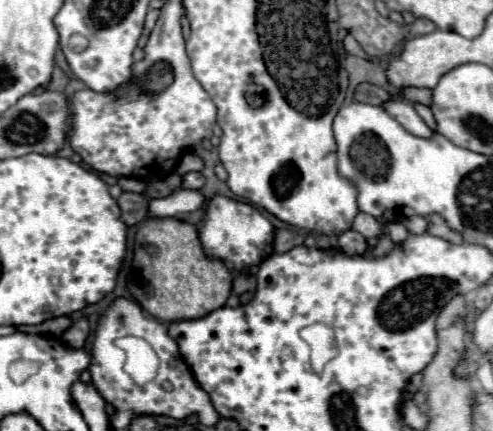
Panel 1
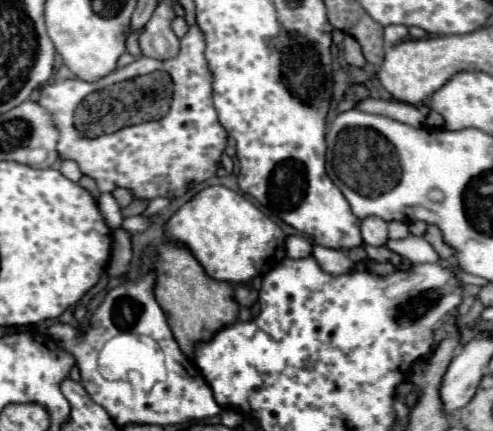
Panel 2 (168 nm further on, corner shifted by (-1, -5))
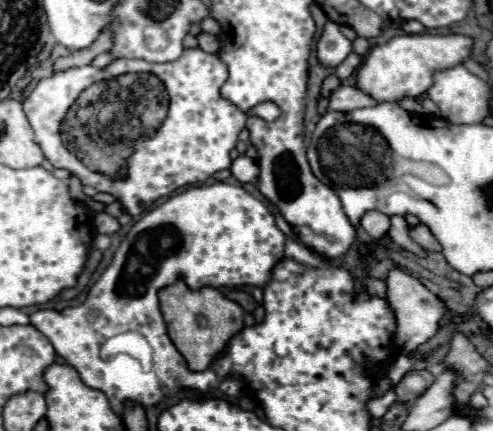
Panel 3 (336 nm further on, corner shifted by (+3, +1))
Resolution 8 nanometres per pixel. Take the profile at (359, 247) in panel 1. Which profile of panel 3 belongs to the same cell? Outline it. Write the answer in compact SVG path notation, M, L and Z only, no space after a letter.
M394 268L390 272L386 284L388 284L388 304L390 304L394 318L396 318L394 344L400 348L400 352L410 354L438 332L438 320L446 312L446 306L418 278L412 278L398 268Z

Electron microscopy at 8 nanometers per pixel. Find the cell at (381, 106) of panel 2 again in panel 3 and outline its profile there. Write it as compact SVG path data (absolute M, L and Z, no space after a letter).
M338 86L330 94L328 110L332 110L332 112L352 112L352 110L374 106L374 104L376 104L376 100L372 100L368 94L360 92L358 88L354 88L354 86Z

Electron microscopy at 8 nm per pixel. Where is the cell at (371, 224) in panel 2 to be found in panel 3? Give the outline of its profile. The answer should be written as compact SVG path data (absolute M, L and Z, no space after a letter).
M370 210L366 212L366 216L362 218L360 226L374 238L374 240L380 240L388 228L390 228L390 218L384 214L384 212L378 212L378 210Z

